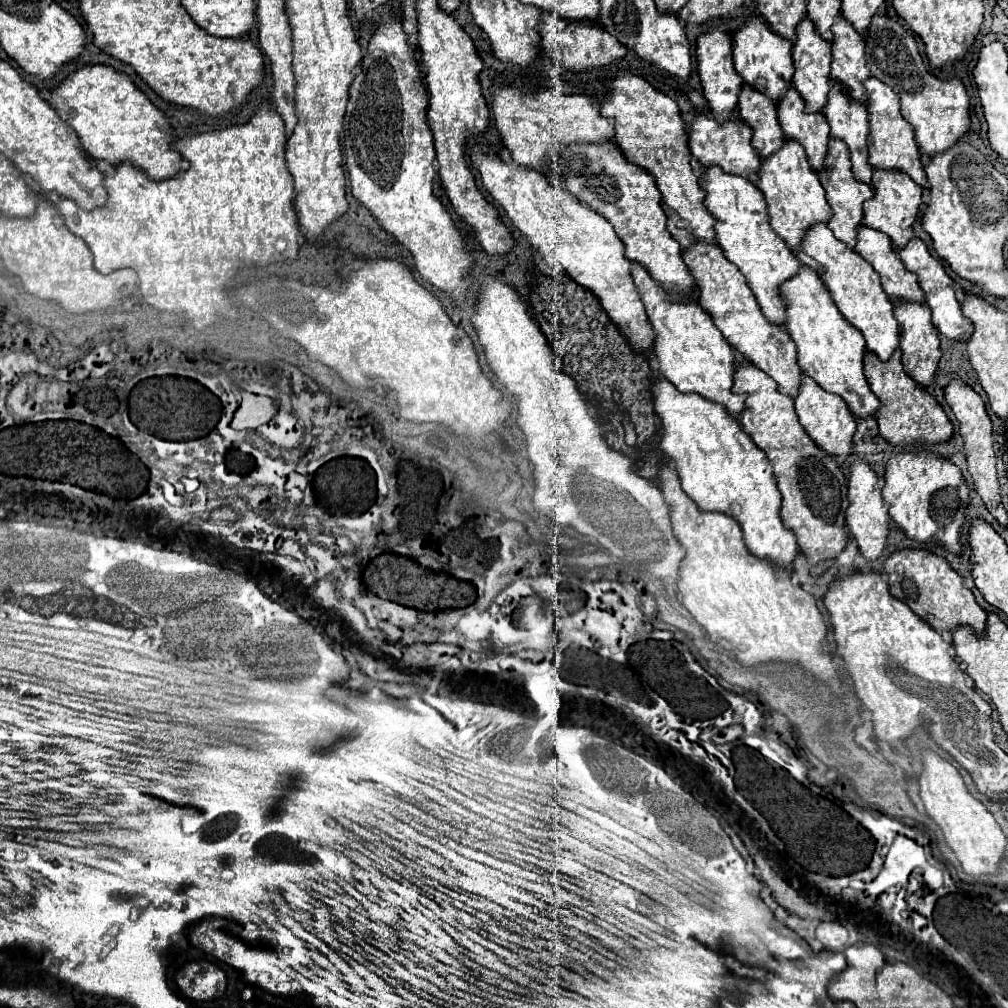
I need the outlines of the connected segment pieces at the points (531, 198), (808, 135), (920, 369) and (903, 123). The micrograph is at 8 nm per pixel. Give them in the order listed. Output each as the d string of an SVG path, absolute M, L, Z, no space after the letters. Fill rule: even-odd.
M475 150L471 154L471 162L479 170L485 190L497 204L505 208L511 222L529 238L531 246L535 246L543 254L551 250L553 256L563 264L567 274L579 286L591 290L599 298L613 324L617 324L625 332L625 336L629 336L633 352L651 354L655 346L655 332L647 320L639 290L633 284L631 262L625 258L625 246L615 234L613 226L597 212L585 208L565 188L553 186L545 178L545 174L537 170L507 164L483 150Z
M791 88L785 98L777 104L779 124L785 138L799 142L805 152L811 168L821 172L825 160L825 148L829 142L829 124L823 114L805 114L805 102L795 88Z
M895 300L895 316L901 326L901 348L902 364L905 371L917 380L923 388L927 388L933 382L933 376L937 372L937 364L941 360L941 350L939 350L939 332L931 322L931 312L927 306L917 304L917 302L897 302Z
M869 78L863 84L865 84L867 96L869 96L867 112L869 112L871 132L869 132L867 140L869 140L869 162L871 162L871 166L879 168L879 170L905 172L915 180L917 186L929 188L929 182L927 182L925 170L923 170L923 162L921 162L921 152L919 152L915 136L913 136L913 128L909 126L909 122L899 112L897 94L877 78Z

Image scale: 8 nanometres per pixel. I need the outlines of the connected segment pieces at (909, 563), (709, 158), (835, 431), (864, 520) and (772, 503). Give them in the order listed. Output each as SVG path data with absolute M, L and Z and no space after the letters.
M899 550L891 558L885 560L885 572L887 572L887 582L891 596L903 600L921 620L929 622L931 628L937 632L953 632L959 626L969 626L977 636L985 636L985 622L987 622L987 612L977 604L973 592L965 586L963 578L945 562L945 558L935 556L927 550Z
M697 114L693 124L691 124L689 148L691 148L691 154L695 156L695 160L699 160L703 168L719 166L727 174L747 178L751 184L757 184L757 180L759 180L761 158L755 152L755 148L751 146L751 128L741 120L717 124L715 118L709 118L705 114Z
M803 374L801 390L795 398L795 410L805 432L809 432L809 438L815 440L815 444L823 448L823 452L833 456L839 464L843 464L845 458L853 454L853 434L857 426L855 426L855 418L851 416L849 408L845 408L845 402L839 396L825 392L819 384L815 384L809 376Z
M853 460L851 466L851 478L849 478L849 508L847 508L847 526L849 532L853 534L859 552L865 556L865 560L877 560L881 558L885 546L887 546L887 536L889 536L889 506L885 504L883 496L883 480L875 476L875 472L863 462L863 460Z
M651 374L651 378L655 412L665 426L659 448L675 464L683 492L697 504L697 508L701 508L701 512L721 512L735 518L743 530L743 542L753 556L767 558L775 564L777 570L791 570L793 560L799 554L799 544L793 530L789 530L781 522L781 492L777 488L773 468L767 456L763 456L763 450L753 444L753 440L741 430L737 420L731 420L721 404L709 402L699 394L683 394L673 388L673 384L669 384L661 374Z

